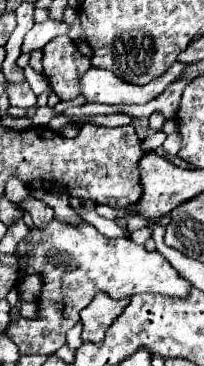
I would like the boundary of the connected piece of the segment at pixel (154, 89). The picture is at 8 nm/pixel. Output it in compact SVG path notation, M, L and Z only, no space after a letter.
M178 63L164 73L164 77L158 77L156 81L150 81L148 85L132 85L122 81L110 71L90 67L88 73L82 77L82 95L90 103L106 103L106 105L120 105L120 103L148 103L156 99L160 93L168 89L174 81L182 77L188 63Z

